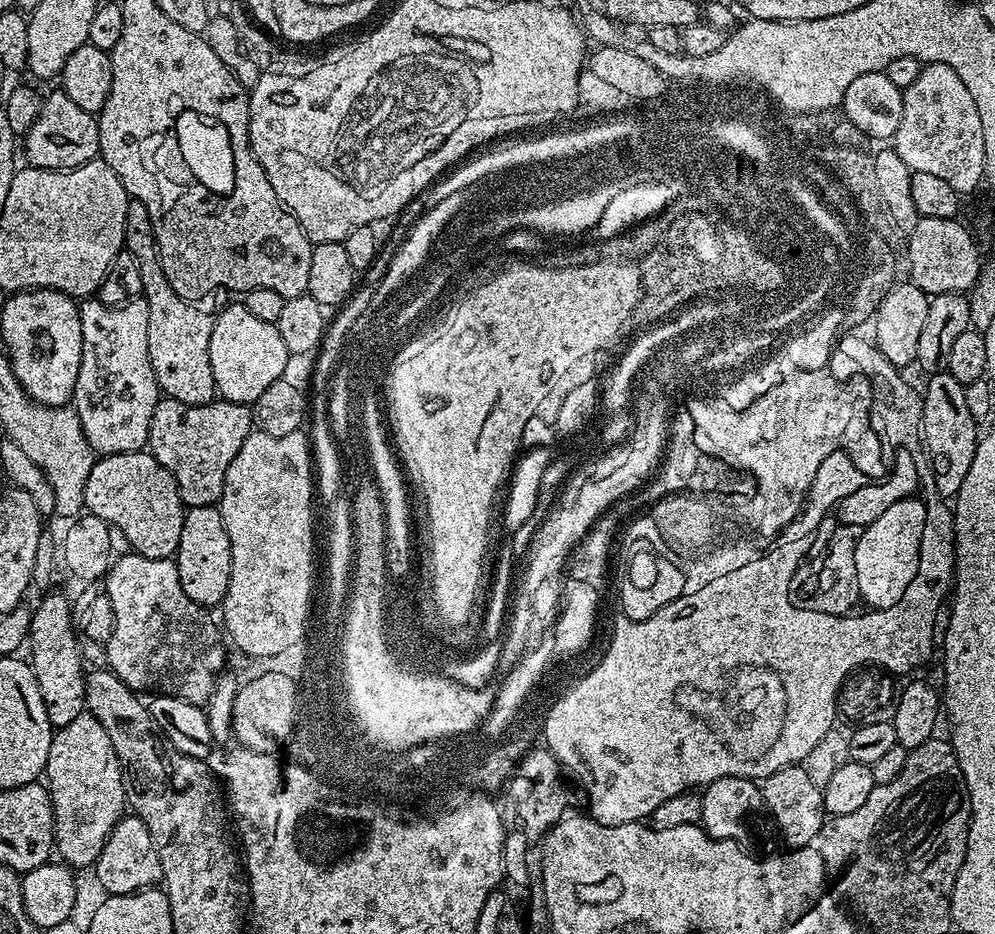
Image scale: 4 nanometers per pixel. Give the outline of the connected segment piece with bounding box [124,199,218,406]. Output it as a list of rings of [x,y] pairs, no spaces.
[[[129,199],[126,210],[124,248],[138,258],[138,270],[142,270],[142,298],[148,311],[146,342],[150,350],[150,366],[154,366],[154,378],[161,393],[169,400],[186,402],[190,406],[208,404],[217,399],[214,370],[210,370],[213,317],[207,316],[193,301],[174,294],[174,286],[166,282],[166,274],[160,265],[150,210],[134,199]]]

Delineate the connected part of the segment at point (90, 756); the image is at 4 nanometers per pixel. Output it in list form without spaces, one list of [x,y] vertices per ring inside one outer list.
[[[84,711],[78,714],[78,718],[74,718],[74,722],[66,722],[66,726],[55,729],[44,776],[48,793],[52,795],[56,831],[55,855],[73,870],[91,869],[102,854],[102,846],[106,846],[106,838],[110,838],[114,826],[126,812],[124,772],[120,769],[118,754],[114,754],[114,742],[110,742],[110,734],[106,734],[102,722]]]

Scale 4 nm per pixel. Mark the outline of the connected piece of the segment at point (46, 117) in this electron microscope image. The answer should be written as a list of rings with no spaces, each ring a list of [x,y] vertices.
[[[55,90],[49,96],[43,97],[40,113],[30,126],[30,130],[23,133],[24,156],[33,168],[49,168],[52,172],[59,172],[70,168],[77,168],[86,162],[97,159],[100,155],[100,131],[98,119],[93,113],[82,110],[70,102],[70,98],[62,90]]]

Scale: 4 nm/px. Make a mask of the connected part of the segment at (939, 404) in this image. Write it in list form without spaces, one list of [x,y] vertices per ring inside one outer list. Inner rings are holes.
[[[947,370],[933,372],[927,380],[928,385],[922,388],[922,448],[928,451],[928,456],[932,459],[932,484],[936,487],[935,495],[940,498],[952,498],[962,486],[962,478],[970,474],[970,462],[974,462],[978,439],[978,421],[966,407],[964,385],[959,384]]]

